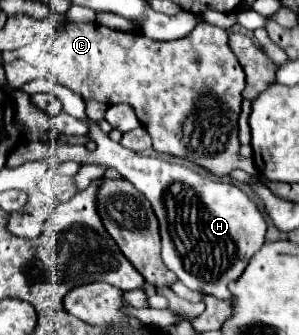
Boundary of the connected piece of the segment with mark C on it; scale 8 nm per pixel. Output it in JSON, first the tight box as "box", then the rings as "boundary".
{"box":[45,18,257,176],"boundary":[[[199,18],[199,24],[195,26],[195,30],[189,36],[185,36],[181,40],[175,40],[175,42],[151,42],[149,38],[143,38],[143,34],[139,34],[139,32],[115,32],[115,30],[109,30],[109,28],[105,28],[105,26],[97,24],[97,22],[79,22],[79,24],[69,22],[69,24],[63,24],[63,28],[53,38],[53,42],[51,42],[51,62],[49,62],[49,66],[45,66],[45,70],[47,70],[47,74],[45,74],[47,80],[71,88],[83,100],[99,100],[99,102],[107,105],[119,103],[130,105],[141,125],[145,126],[143,122],[147,122],[145,130],[151,134],[151,138],[153,138],[153,150],[159,152],[159,154],[171,154],[171,156],[177,156],[177,158],[183,158],[185,156],[187,160],[191,160],[193,164],[209,170],[215,176],[227,176],[235,168],[241,168],[241,170],[245,170],[251,176],[257,174],[257,168],[255,168],[253,160],[239,158],[239,142],[237,142],[239,140],[239,136],[237,136],[237,116],[239,116],[239,102],[243,100],[241,98],[241,92],[245,88],[245,72],[243,72],[241,64],[237,62],[235,54],[231,52],[229,44],[227,44],[227,32],[221,30],[221,28],[217,28],[217,26],[211,26],[211,24],[203,22],[201,18]]]}

